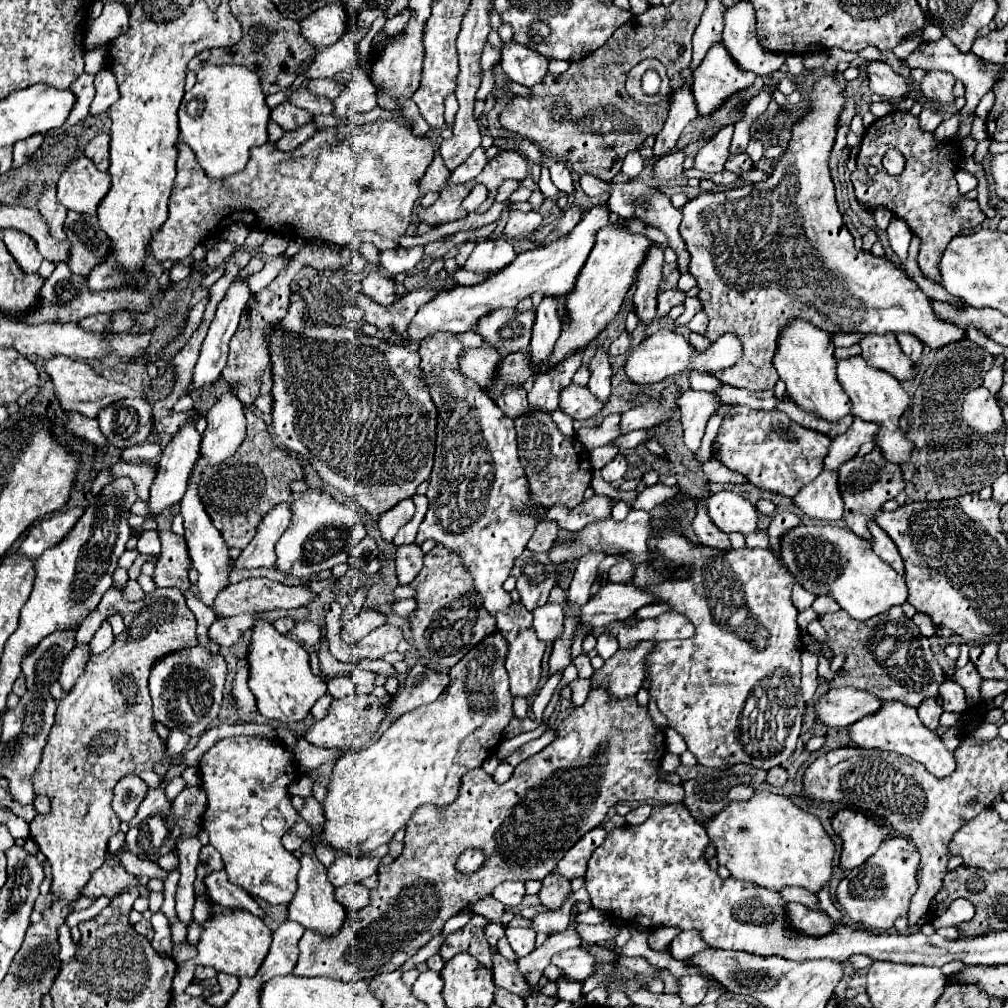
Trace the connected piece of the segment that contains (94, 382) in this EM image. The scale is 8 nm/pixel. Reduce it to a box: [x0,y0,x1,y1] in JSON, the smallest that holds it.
[43,356,141,418]

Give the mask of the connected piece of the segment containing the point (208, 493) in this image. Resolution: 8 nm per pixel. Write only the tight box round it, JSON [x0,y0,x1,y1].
[201,412,303,548]

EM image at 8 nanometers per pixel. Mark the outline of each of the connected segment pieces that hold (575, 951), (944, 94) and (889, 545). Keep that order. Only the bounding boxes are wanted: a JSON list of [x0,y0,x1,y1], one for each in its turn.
[[551,948,593,982],[921,72,955,104],[869,520,905,574]]

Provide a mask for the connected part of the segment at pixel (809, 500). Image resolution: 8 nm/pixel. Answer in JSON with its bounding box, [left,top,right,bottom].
[793,470,843,520]

